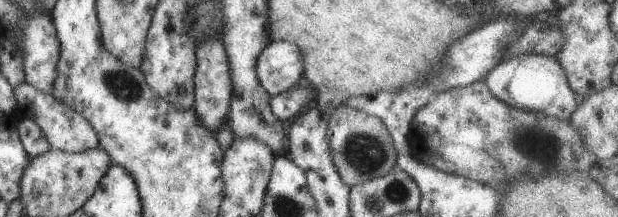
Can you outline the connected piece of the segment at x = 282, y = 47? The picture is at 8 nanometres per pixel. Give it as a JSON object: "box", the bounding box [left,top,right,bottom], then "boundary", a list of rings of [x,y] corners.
{"box":[256,42,304,96],"boundary":[[[270,42],[258,55],[256,71],[270,96],[304,83],[301,49],[294,42]]]}

